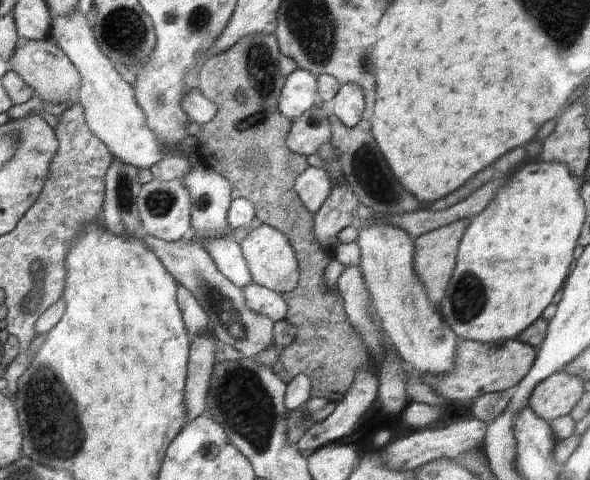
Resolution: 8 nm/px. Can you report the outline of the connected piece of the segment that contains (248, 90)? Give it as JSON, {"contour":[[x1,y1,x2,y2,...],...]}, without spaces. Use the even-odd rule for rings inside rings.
{"contour":[[248,34,243,38,237,40,235,44,232,44,226,52,220,52,216,55,209,56,202,62,201,71,198,75,199,85,196,87,202,95,205,95,205,98,208,98,213,101,213,104,217,106,217,112,215,116,207,124,201,125,202,130,197,138,197,144,195,148,196,156,199,160,207,166,219,171,232,185,232,198,244,198,249,202,253,203,255,207,255,215,257,216,259,223,265,223,267,225,274,226,277,230,280,230,286,237,287,240,291,243,291,248,293,248,299,267,299,280,298,285,295,290,292,290,290,293,283,293,282,297,285,299,285,302,288,306,288,311,286,314,285,320,289,321,296,330,293,342,289,346,285,347,285,350,281,351,277,362,272,366,272,370,277,373,277,376,281,378,285,384,291,382,295,376,304,374,310,378,312,382,312,387,310,390,311,396,323,396,331,402,341,402,343,397,346,395,346,392,349,390,349,387,353,384,354,378,356,377,356,372,363,367,368,369,377,369,376,366,373,366,375,363,372,358,368,348,364,345,362,338,357,334,355,327,348,321,347,313,344,309,344,302,341,296,341,293,338,290,337,284,327,284,325,279,323,279,323,272,327,268,329,262,334,259,335,252,334,248,327,248,325,250,322,247,322,244,317,240,317,237,314,235,314,214,311,214,305,206,303,206,300,198,298,197,297,191,294,187,294,182,296,178,308,167,306,163,306,157,303,155,298,155,294,153,288,143,288,132,290,131,292,121,290,118,284,117,281,112,278,111,278,98,280,97,285,77,280,69,280,58,282,57,282,52,280,51,278,40,276,35,266,35,266,34]]}

